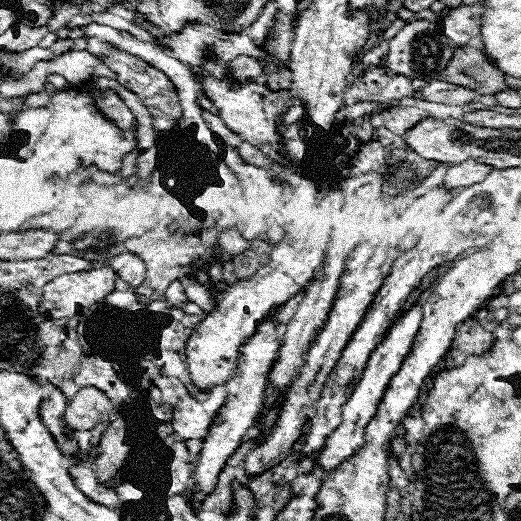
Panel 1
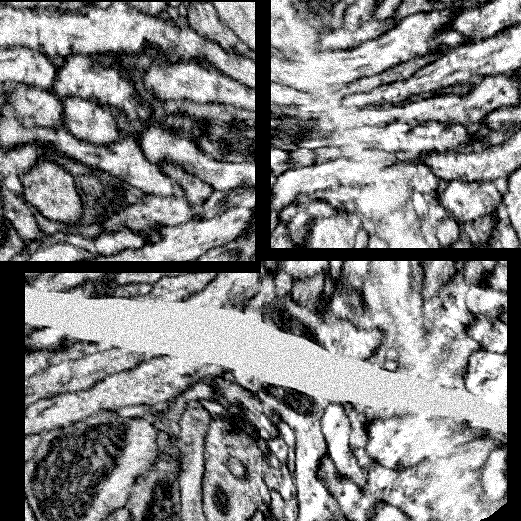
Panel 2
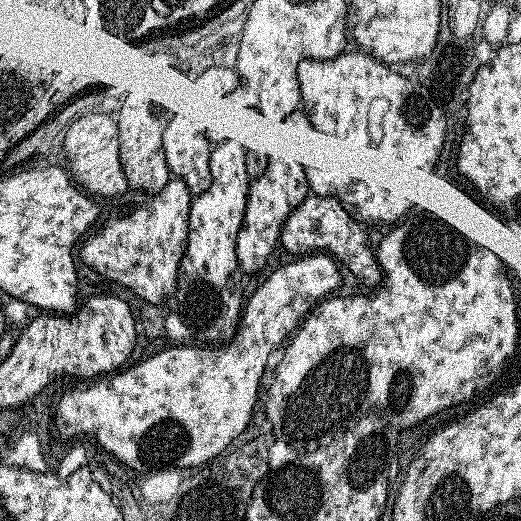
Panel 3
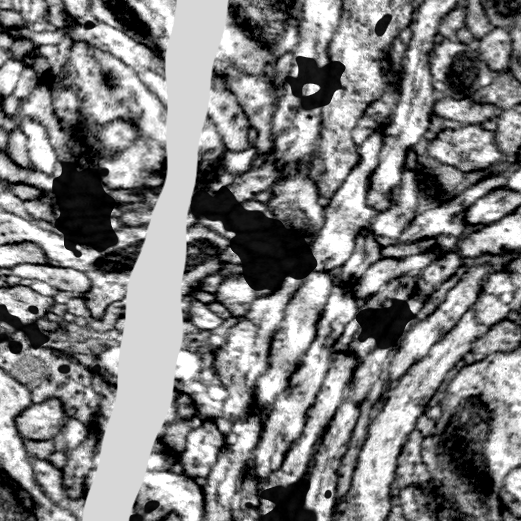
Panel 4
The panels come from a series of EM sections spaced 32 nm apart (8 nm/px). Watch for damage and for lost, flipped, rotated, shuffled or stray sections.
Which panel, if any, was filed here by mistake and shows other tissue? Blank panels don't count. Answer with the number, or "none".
3

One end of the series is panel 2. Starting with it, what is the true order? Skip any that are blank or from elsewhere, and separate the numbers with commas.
2, 4, 1

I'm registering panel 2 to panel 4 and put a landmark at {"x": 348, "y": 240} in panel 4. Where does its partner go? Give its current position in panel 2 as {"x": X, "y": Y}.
{"x": 214, "y": 226}

